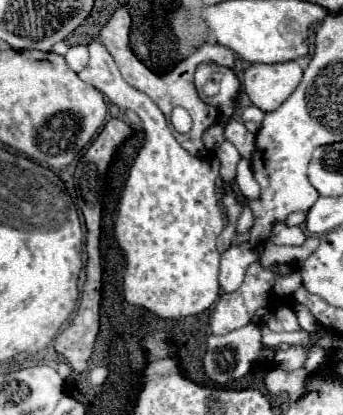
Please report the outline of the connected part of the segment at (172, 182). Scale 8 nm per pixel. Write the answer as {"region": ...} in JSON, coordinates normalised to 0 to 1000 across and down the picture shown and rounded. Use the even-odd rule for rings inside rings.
{"region":[[[289,99],[259,104],[259,128],[265,128],[265,147],[230,176],[230,190],[289,214],[300,229],[318,234],[324,248],[359,263],[388,263],[411,282],[417,316],[423,316],[417,354],[405,359],[376,407],[376,427],[370,427],[370,441],[364,441],[364,455],[347,484],[344,520],[335,533],[335,571],[370,629],[364,667],[359,667],[364,720],[382,735],[429,745],[475,769],[528,769],[528,764],[574,759],[609,745],[638,720],[638,672],[633,672],[638,667],[638,610],[633,610],[627,586],[633,586],[638,561],[656,547],[656,528],[650,528],[656,518],[638,504],[627,446],[633,446],[644,393],[633,378],[580,383],[557,373],[551,364],[539,364],[499,325],[499,311],[487,306],[487,292],[475,272],[464,267],[464,258],[429,229],[388,214],[353,186],[329,137]]]}

